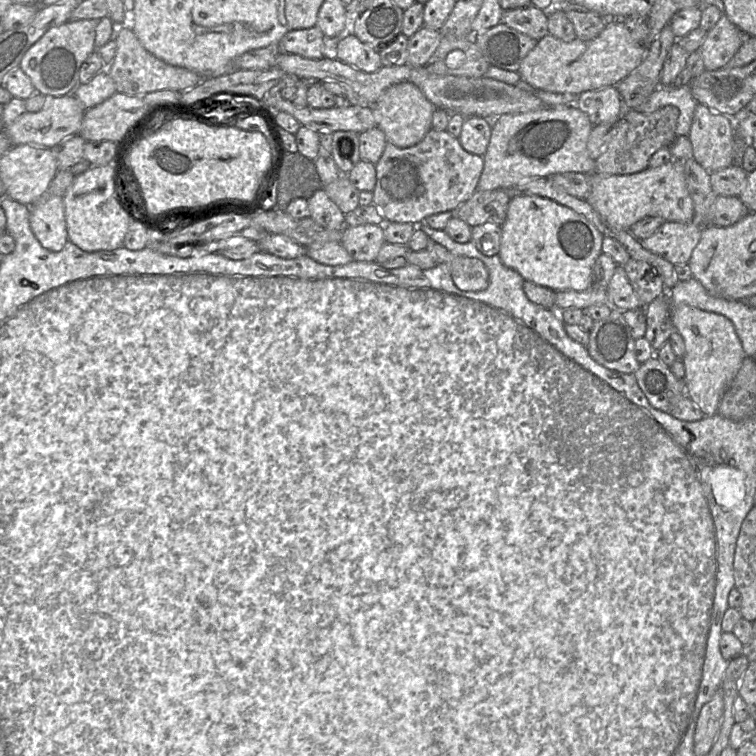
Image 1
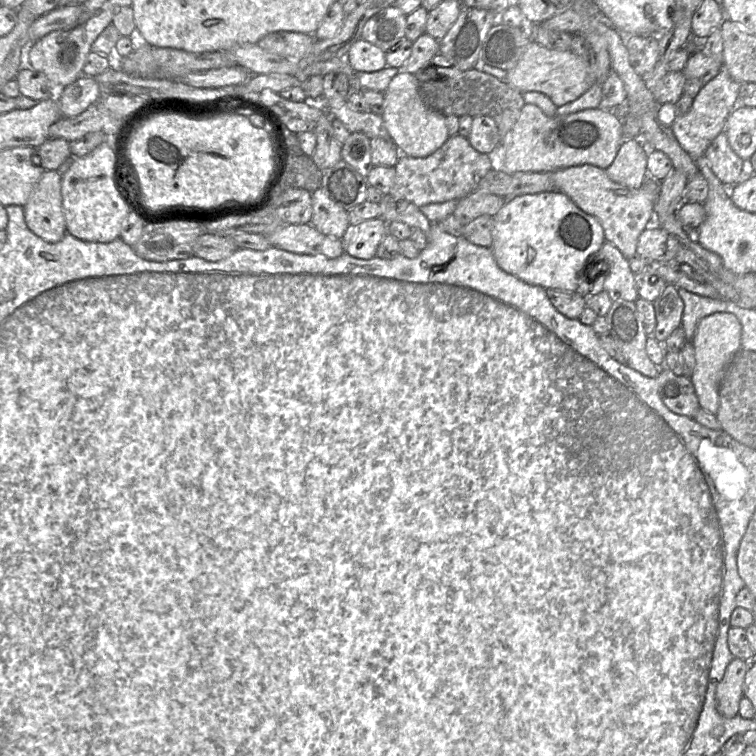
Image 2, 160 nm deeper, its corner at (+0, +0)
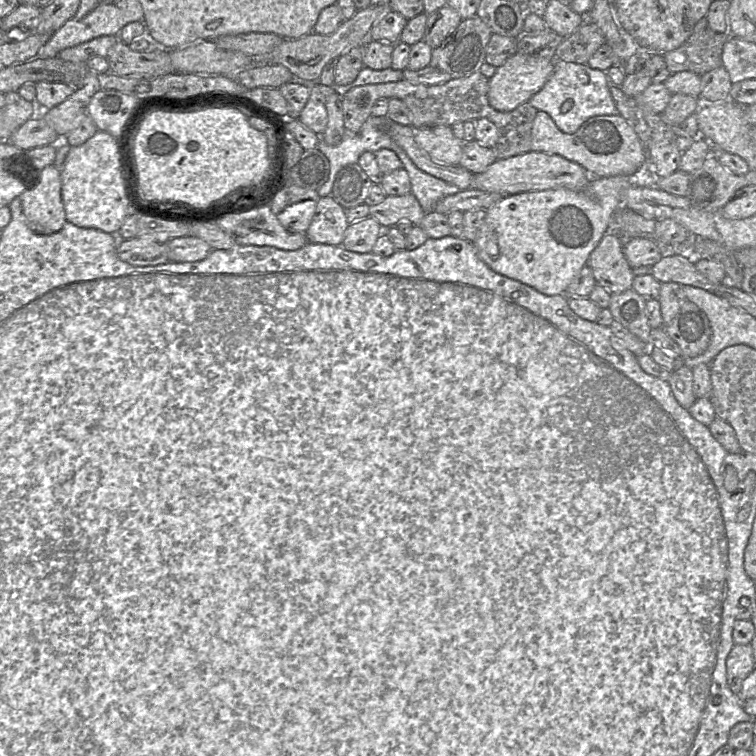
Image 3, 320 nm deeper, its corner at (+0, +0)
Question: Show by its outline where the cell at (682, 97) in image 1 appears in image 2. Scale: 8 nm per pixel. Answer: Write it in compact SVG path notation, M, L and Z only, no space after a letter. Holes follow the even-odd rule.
M722 66L718 74L701 87L698 94L693 98L690 110L684 115L675 117L671 124L672 131L681 147L694 161L703 157L716 136L724 131L727 117L738 105L739 88L740 83L734 81L726 68Z

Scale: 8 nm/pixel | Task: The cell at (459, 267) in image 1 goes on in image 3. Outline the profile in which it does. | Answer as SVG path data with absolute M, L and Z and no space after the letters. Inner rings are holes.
M410 192L404 196L386 196L379 204L369 204L370 216L385 230L401 220L409 220L414 226L422 221L425 212Z

